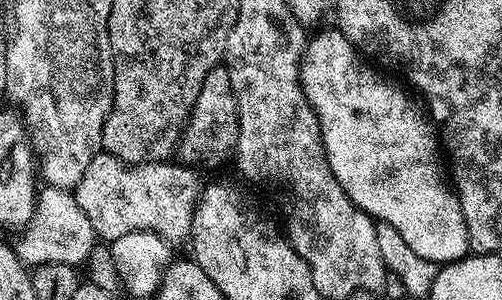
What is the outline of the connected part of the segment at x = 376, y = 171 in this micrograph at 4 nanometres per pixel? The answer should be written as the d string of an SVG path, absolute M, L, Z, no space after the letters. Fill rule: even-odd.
M330 27L330 29L324 30L323 33L316 34L315 37L313 34L306 42L306 49L302 52L302 66L298 72L298 78L302 84L304 95L312 107L316 119L320 123L322 146L326 152L328 163L332 167L332 175L336 175L340 187L344 187L348 199L352 199L352 203L356 207L360 207L368 216L374 218L375 222L386 221L388 224L391 224L392 227L400 233L405 243L408 243L408 246L416 251L418 256L422 256L426 260L435 261L437 263L458 261L461 257L467 256L467 254L471 252L470 236L468 235L466 220L464 219L464 211L458 202L457 192L453 184L448 180L447 174L444 172L444 157L440 152L439 134L436 132L427 110L423 108L421 104L418 106L417 103L410 98L411 90L409 88L406 88L407 90L401 89L396 82L389 81L384 74L377 73L377 71L382 72L375 68L363 54L359 53L358 50L354 48L354 44L351 43L337 27Z

